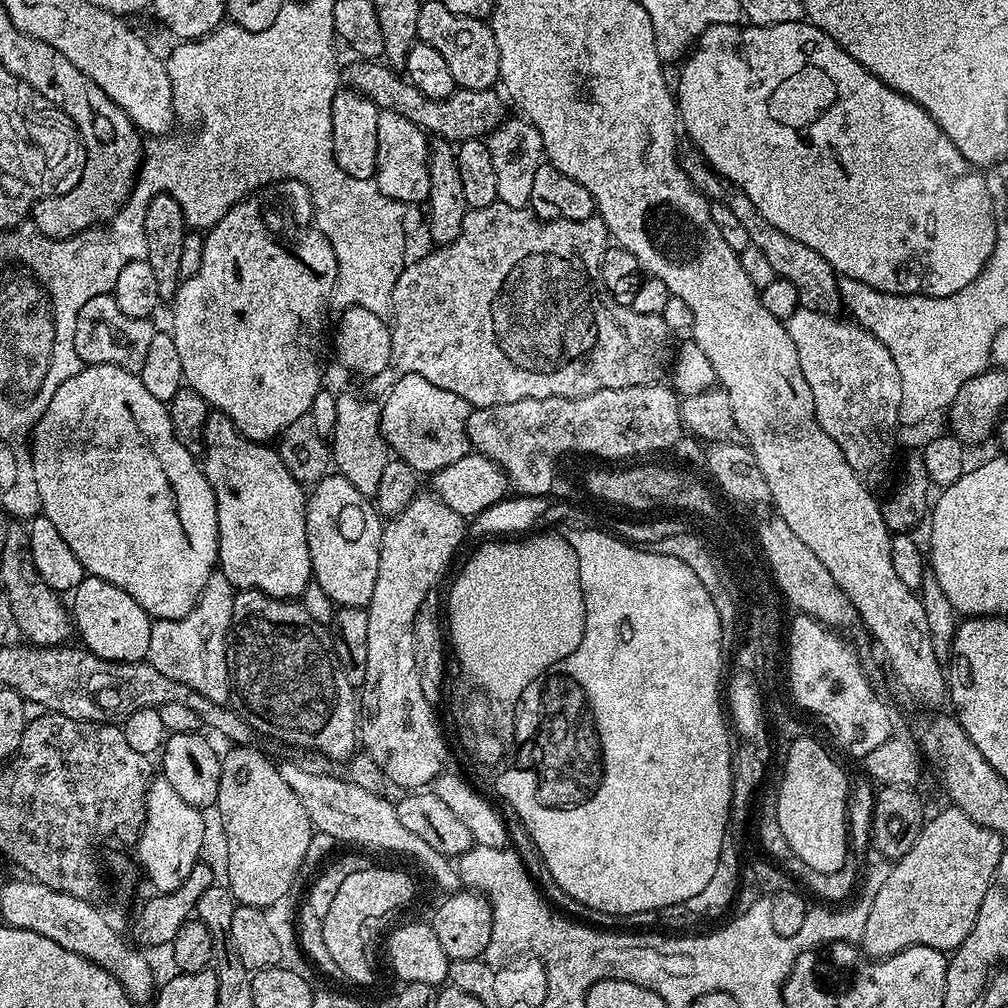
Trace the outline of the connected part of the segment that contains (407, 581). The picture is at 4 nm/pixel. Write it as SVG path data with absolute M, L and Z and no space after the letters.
M435 494L417 495L415 500L410 502L410 506L406 510L399 513L397 516L391 517L384 524L384 533L382 534L382 542L380 543L380 553L378 554L378 578L374 581L374 598L370 598L368 603L369 623L369 641L370 651L366 657L366 678L362 685L362 691L358 696L358 740L362 745L363 751L370 758L374 758L374 762L378 762L378 766L382 770L385 781L389 785L397 784L402 790L424 790L435 781L436 777L445 771L444 759L448 756L448 744L444 741L444 736L440 733L440 724L436 721L437 709L426 700L422 694L420 683L419 668L414 660L414 622L415 615L418 614L418 608L422 605L422 600L425 598L428 591L435 589L438 582L444 576L444 571L452 564L452 559L456 556L456 551L460 548L460 543L464 540L464 532L466 536L466 520L465 517L459 516L454 510L450 510L450 506L446 506L446 502L442 502L440 497Z

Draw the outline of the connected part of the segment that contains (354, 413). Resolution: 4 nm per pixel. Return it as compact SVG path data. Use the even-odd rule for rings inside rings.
M337 395L338 422L334 422L334 430L330 437L330 460L335 471L369 498L375 497L378 482L382 478L382 470L386 470L386 462L390 458L390 449L384 442L380 429L381 405L375 399L355 400L352 396Z

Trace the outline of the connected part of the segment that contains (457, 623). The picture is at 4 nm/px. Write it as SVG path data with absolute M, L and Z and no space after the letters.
M564 534L532 535L481 543L484 545L461 566L448 596L446 592L446 632L450 646L459 648L463 664L468 664L480 676L480 684L492 692L497 706L492 711L497 718L511 717L511 703L515 703L524 685L544 664L552 664L556 656L572 652L576 640L580 640L580 628L584 628L584 604L580 604L580 584L576 584L578 554L574 554L574 546L570 546Z

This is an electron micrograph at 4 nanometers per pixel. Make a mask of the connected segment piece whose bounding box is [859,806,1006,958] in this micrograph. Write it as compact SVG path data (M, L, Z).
M955 806L947 807L933 820L932 817L925 819L924 828L918 834L914 846L910 846L907 854L889 867L886 882L882 882L878 894L874 894L870 918L866 918L866 928L862 930L859 938L859 943L864 944L863 951L869 957L893 956L895 952L919 944L937 948L938 951L948 954L970 934L978 918L982 898L986 898L986 890L994 878L1000 855L1006 851L1006 844L994 830L970 818L970 814Z

